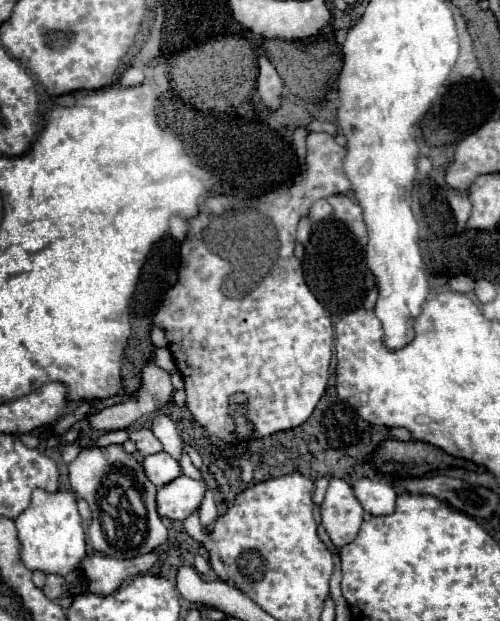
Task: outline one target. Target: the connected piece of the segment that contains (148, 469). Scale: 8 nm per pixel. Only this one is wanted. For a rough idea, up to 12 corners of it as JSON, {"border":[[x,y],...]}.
{"border":[[167,452],[143,460],[145,474],[157,488],[183,474]]}

